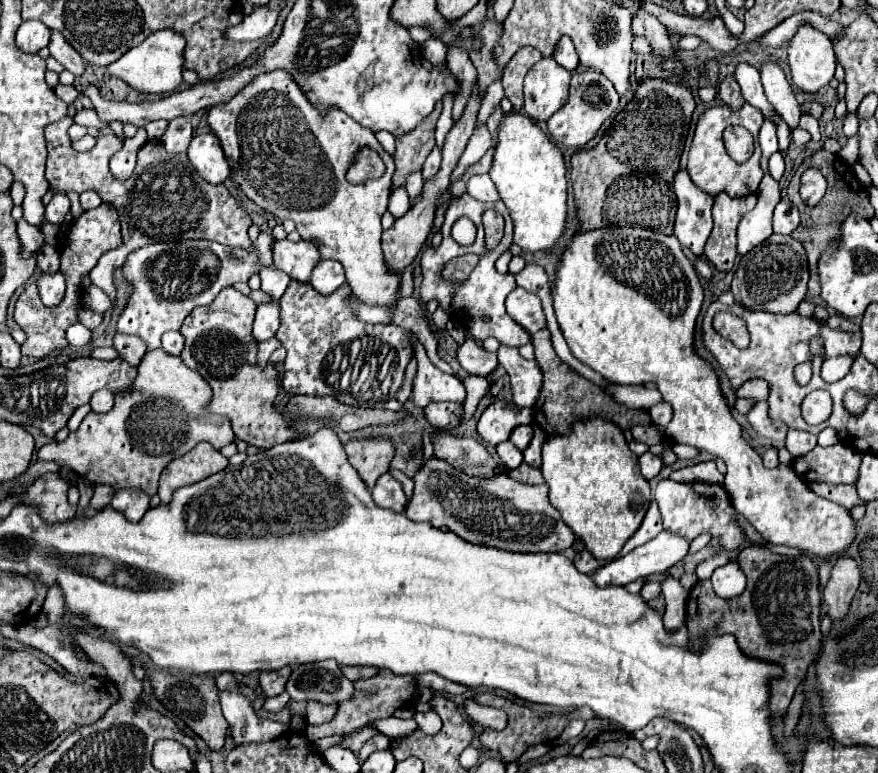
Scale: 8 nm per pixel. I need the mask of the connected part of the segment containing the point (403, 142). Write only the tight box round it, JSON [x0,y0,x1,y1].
[393,104,443,188]

